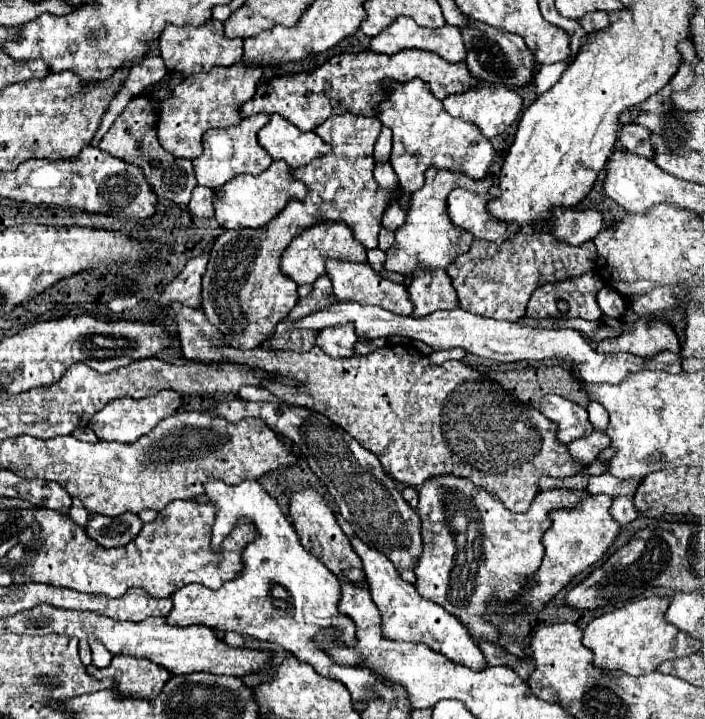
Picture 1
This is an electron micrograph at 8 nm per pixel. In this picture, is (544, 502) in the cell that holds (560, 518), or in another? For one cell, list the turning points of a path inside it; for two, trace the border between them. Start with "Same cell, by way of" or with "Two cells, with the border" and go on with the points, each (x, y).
Two cells, with the border (539, 569), (544, 555), (542, 538), (550, 527), (549, 511), (577, 506), (577, 503), (581, 500), (581, 497), (584, 497), (586, 492)

